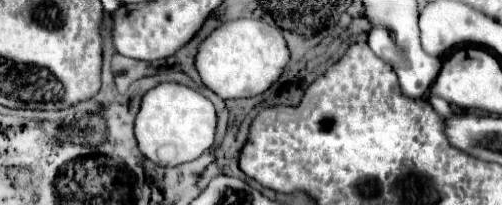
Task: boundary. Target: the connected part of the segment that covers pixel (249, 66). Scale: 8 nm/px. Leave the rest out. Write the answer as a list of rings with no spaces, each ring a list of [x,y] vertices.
[[[235,19],[219,25],[207,39],[199,43],[195,69],[203,85],[215,95],[221,99],[239,99],[267,91],[279,79],[287,61],[289,51],[277,27],[255,19]]]

